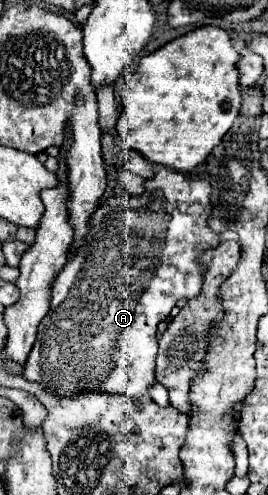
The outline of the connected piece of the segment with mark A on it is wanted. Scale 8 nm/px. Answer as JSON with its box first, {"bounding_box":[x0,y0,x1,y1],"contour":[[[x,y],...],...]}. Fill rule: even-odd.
{"bounding_box":[24,168,218,396],"contour":[[[160,168],[152,180],[146,180],[146,192],[142,196],[112,196],[102,202],[92,216],[92,232],[86,236],[86,244],[70,256],[52,286],[50,312],[38,326],[38,338],[28,354],[24,378],[38,382],[48,392],[60,396],[72,396],[86,390],[118,392],[128,396],[148,394],[156,382],[156,326],[170,316],[170,310],[180,298],[194,298],[200,292],[204,268],[196,262],[196,256],[218,246],[218,234],[214,234],[206,224],[212,210],[208,196],[208,176],[186,178],[168,168]],[[120,216],[138,216],[128,224],[130,228],[126,228],[124,234],[120,234]]]}

